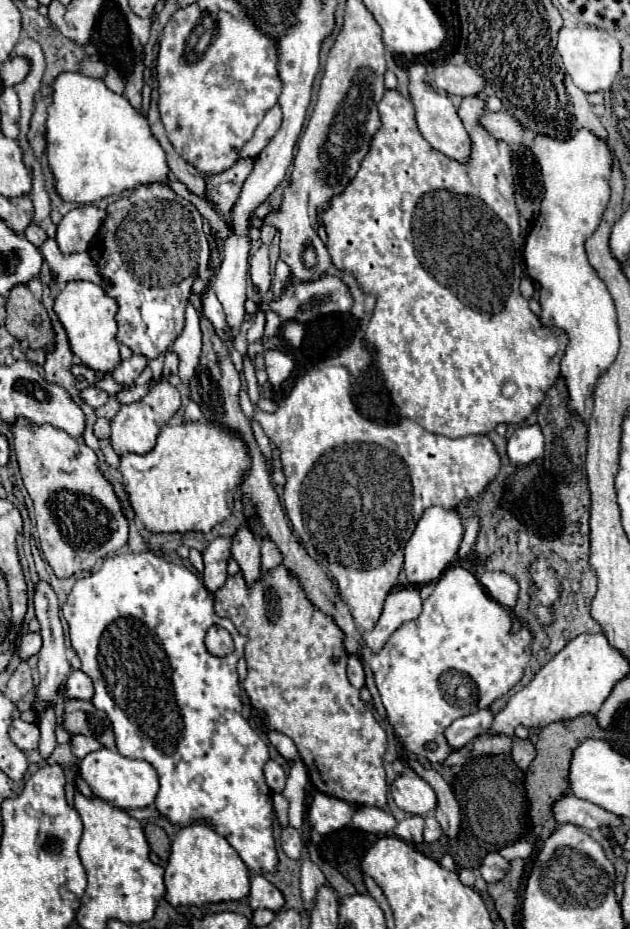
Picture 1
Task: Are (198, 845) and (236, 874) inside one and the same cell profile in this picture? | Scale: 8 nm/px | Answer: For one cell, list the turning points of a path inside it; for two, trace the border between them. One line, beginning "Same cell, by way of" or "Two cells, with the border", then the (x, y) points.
Same cell, by way of (206, 862), (215, 873)

